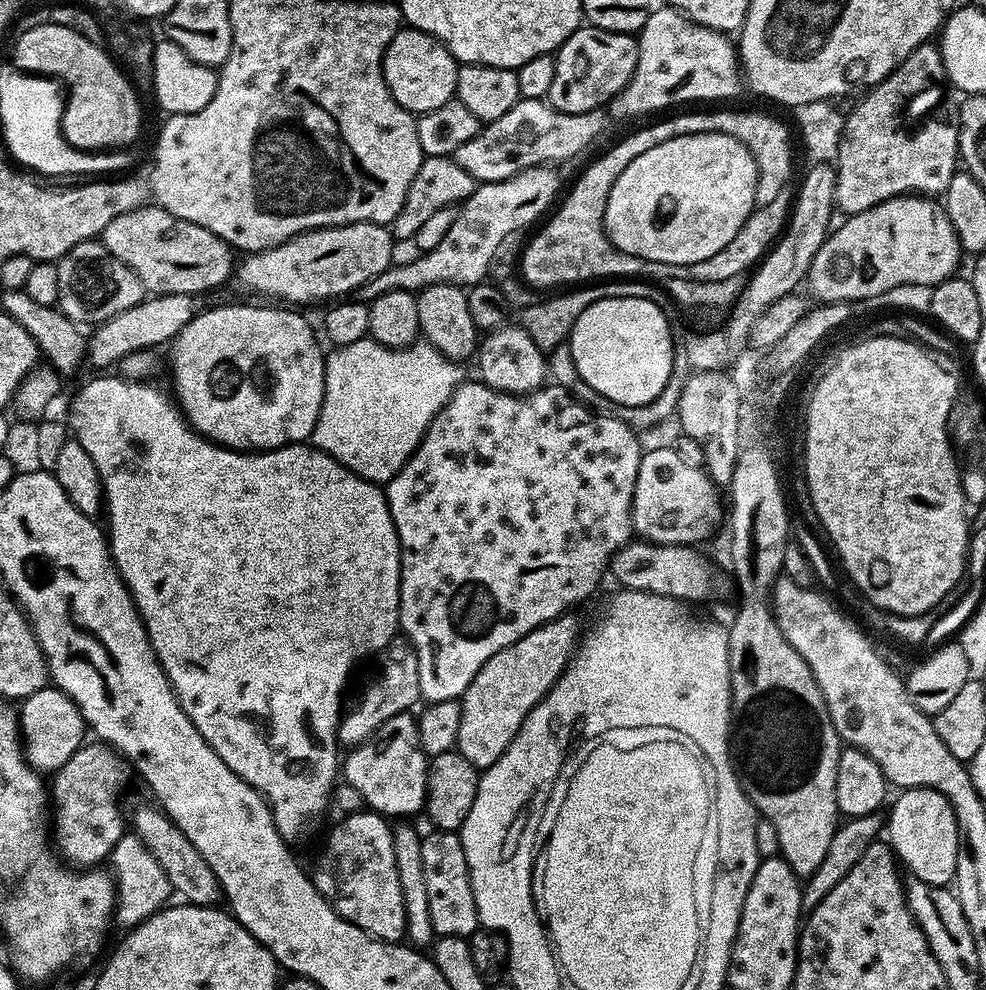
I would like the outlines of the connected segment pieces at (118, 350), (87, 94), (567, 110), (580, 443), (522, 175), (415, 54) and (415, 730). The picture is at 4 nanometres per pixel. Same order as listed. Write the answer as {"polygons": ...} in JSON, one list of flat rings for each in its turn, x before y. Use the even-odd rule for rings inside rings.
{"polygons":[[[155,294,149,295,147,298,140,301,138,306,130,306,130,310,122,310,122,314,118,314,114,318,104,321,102,324,95,325,93,336,89,335,86,340,86,360,90,365,100,368,96,370,108,370,108,368,115,365,117,362,125,359,131,352,144,352,148,348,156,348,159,344,167,345,169,342,175,340,178,333,191,322,194,309,192,309,192,302,194,302,193,294,166,294,165,296,157,296]],[[39,24,15,38,11,63,19,71,29,74,64,72,64,76,72,80,72,108,67,108,71,121,66,127,68,136,72,136,76,144,120,144,120,140,138,140,141,97,100,44,82,38,82,34,66,26,53,24]],[[591,26,577,28,554,53,554,78,546,102,562,114,582,114,607,105,632,80,638,62,637,37]],[[461,382,454,390,454,394,446,402,446,406,442,406,442,410,438,410,438,414,430,422,430,426,424,432,424,436,420,439,420,444,414,450,414,454,402,466,402,470,398,470,398,474,393,480,389,480,386,485,386,495,388,497,388,509,392,515,392,521,396,527,396,533,400,539,400,622,399,627,402,629,403,635,411,642,413,650,418,658,418,682,420,683,420,694,425,701,437,704,438,702,446,702,447,700,460,700,464,692,470,686,470,682,474,682,474,678,478,674,478,670,482,670,482,666,490,658,494,658,494,654,498,654,498,650,506,650,506,646,510,646,514,642,518,642,518,638,522,638,526,634,530,634,530,630,534,630,538,626,542,626,546,622,556,620,559,616,565,615,575,604,580,604,592,591,596,588,596,583,600,580,600,575,609,571,612,555,617,552,623,544,629,543,633,539,632,531,632,503,634,502,634,486,638,482,638,470,640,469,640,458,642,451,640,448,640,438,636,429,626,426,626,422,622,422,615,414,593,414,584,404,573,402,574,397,566,389,559,386,545,386,537,390,537,392,529,392,526,396,515,396,509,392,499,392,494,390,489,384,483,382,475,382,476,384,468,384]],[[539,166,524,169,502,181,481,183,476,192,459,205,454,226,450,226,446,238,442,238,434,250,417,255,413,264,393,263,382,274,370,278,358,289,359,299,371,302,395,288,419,294,429,284,471,286,481,283,488,276,494,250,498,250,504,237,514,231,530,229,536,219,539,221,557,203,560,180,552,172,555,171,551,167]],[[407,26,401,27,390,42,390,46,384,51,384,81,386,86,398,102,398,106,402,106,413,114,438,110,438,106,442,106,446,101,455,97,457,67,458,61,448,53,448,49,439,40,420,32,416,28]],[[411,711,403,712,402,714,394,714,394,718,390,718,386,722,382,722,382,726,379,730,376,731,374,735,370,737,366,742,362,742,356,748,351,749,347,753,348,757,343,757,342,760,342,776,347,784,354,786,356,790,361,794,364,799,365,805,373,812,379,812,381,816,385,818,393,818,392,816,400,816,396,818,412,818,416,811,423,809,425,807,427,798,428,798,428,762,429,757,425,755,423,746,420,745,420,736,419,736,419,723,417,717,413,715]]]}

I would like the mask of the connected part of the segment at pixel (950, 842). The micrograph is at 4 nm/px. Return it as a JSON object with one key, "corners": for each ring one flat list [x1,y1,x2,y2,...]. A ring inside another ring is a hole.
{"corners":[[906,788,899,795,892,804,892,813,886,816,887,843,911,875,927,884,951,885,962,839,952,804,935,788]]}

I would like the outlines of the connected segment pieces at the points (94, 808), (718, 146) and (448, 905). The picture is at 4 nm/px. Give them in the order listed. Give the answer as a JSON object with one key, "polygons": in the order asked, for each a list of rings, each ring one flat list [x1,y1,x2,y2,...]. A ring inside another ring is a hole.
{"polygons":[[[100,740,86,742,80,746,67,759,67,761,53,773,50,780,50,802,54,808,54,826,52,825,52,836,59,855,71,865,78,868,92,868,111,855,111,852,126,834,126,822,122,820,118,806,118,794,120,788,130,776,130,766,123,756,112,749,108,744]],[[691,132,689,136,675,136,658,146,654,146,654,150,646,150,646,154,638,154,638,158,634,158,634,162,630,162,630,166,626,166,626,170,622,170,622,174,618,174,618,180,614,182,614,186,606,198,604,232,608,236,608,241,617,250,631,256,637,256,643,260,662,262,664,265,702,262,706,258,711,258,712,255,718,254,718,250,722,250,722,246,726,246,726,242,730,242,730,238,734,238,734,234,738,234,738,230,742,230,742,226,748,221,749,216,752,215,757,207,757,178,758,170,750,150,745,144,734,139,734,137,727,136,721,132]],[[432,830,422,839,422,870,426,873,426,894,430,901,430,922,437,937,469,937,481,927,474,902,474,890,470,882,470,870,466,866,464,847,456,832]]]}

